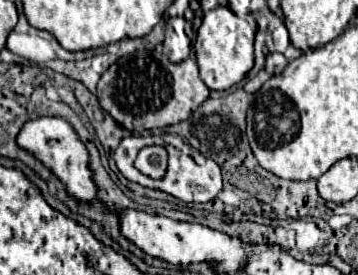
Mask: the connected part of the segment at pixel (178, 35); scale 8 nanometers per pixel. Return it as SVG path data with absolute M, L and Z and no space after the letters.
M172 17L166 21L165 29L163 52L169 56L171 62L183 62L193 45L187 35L193 34L190 21L184 17Z

